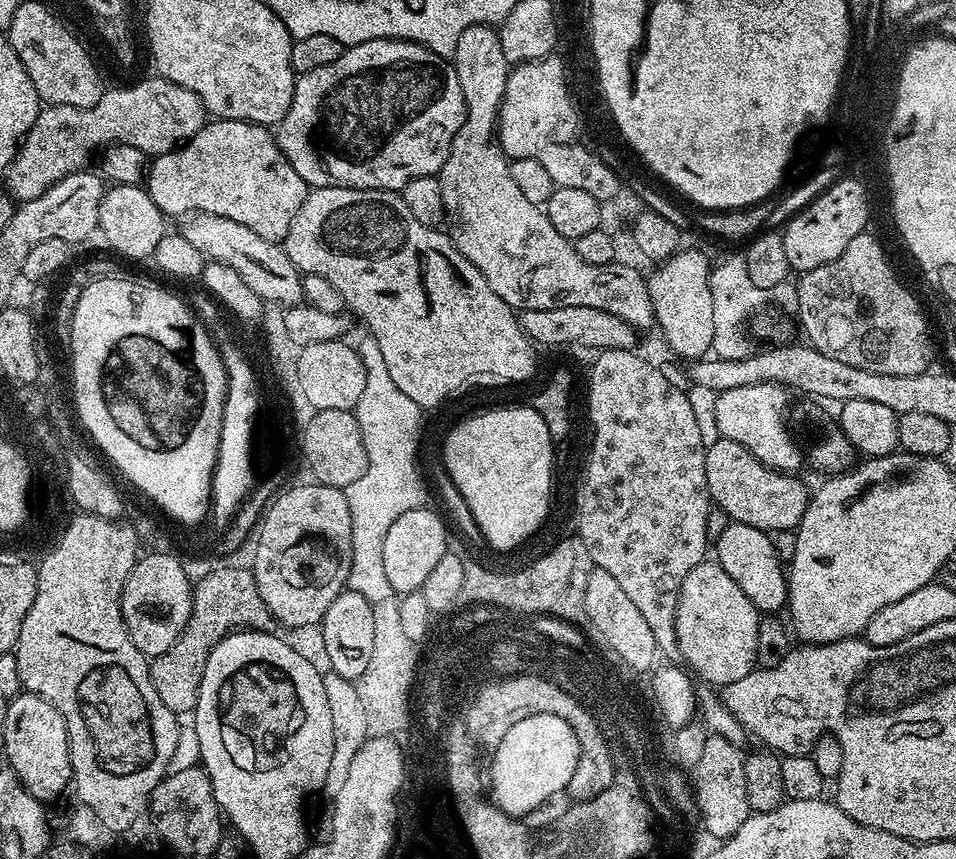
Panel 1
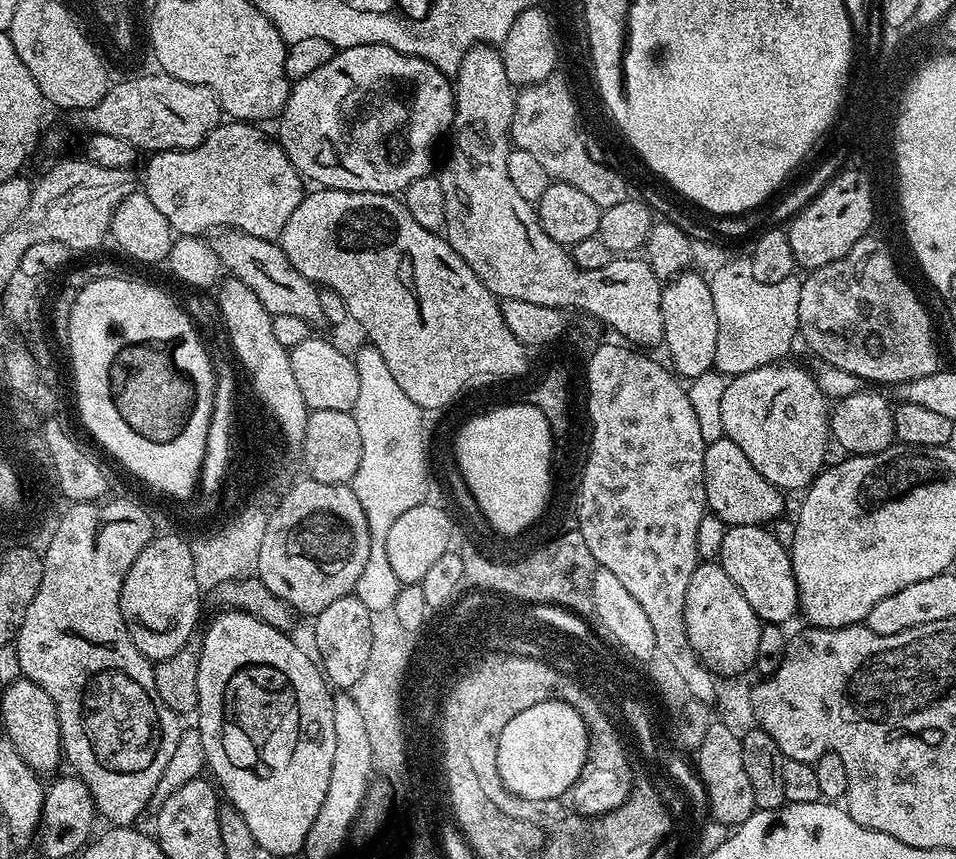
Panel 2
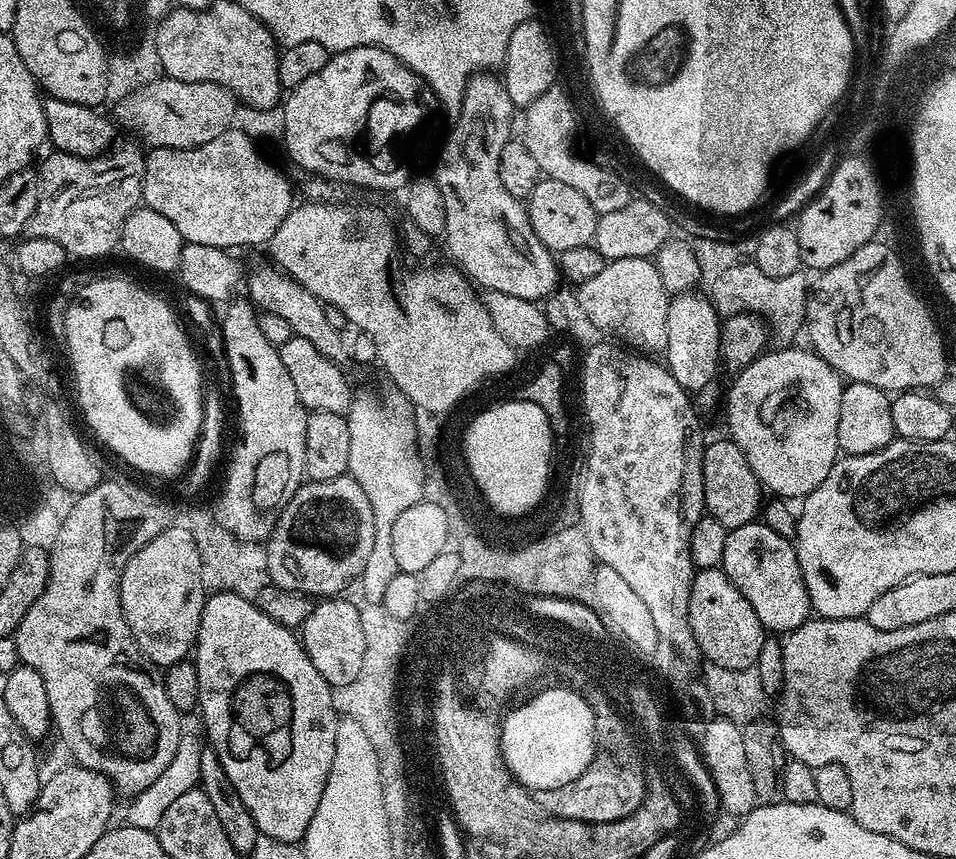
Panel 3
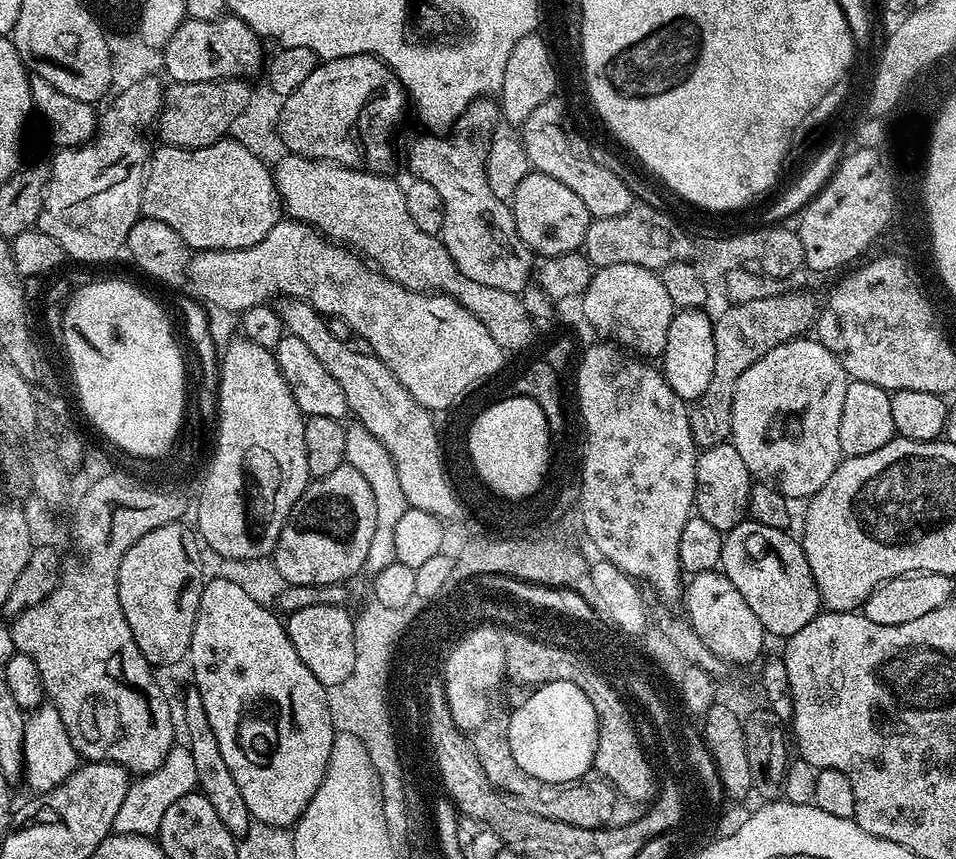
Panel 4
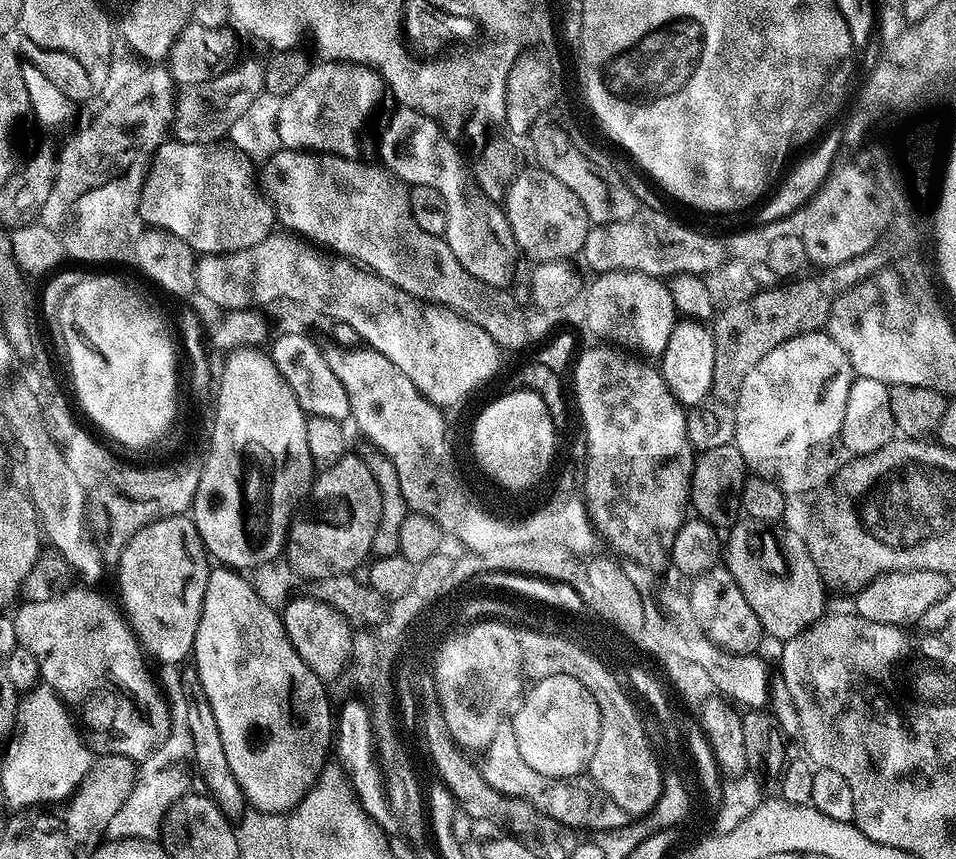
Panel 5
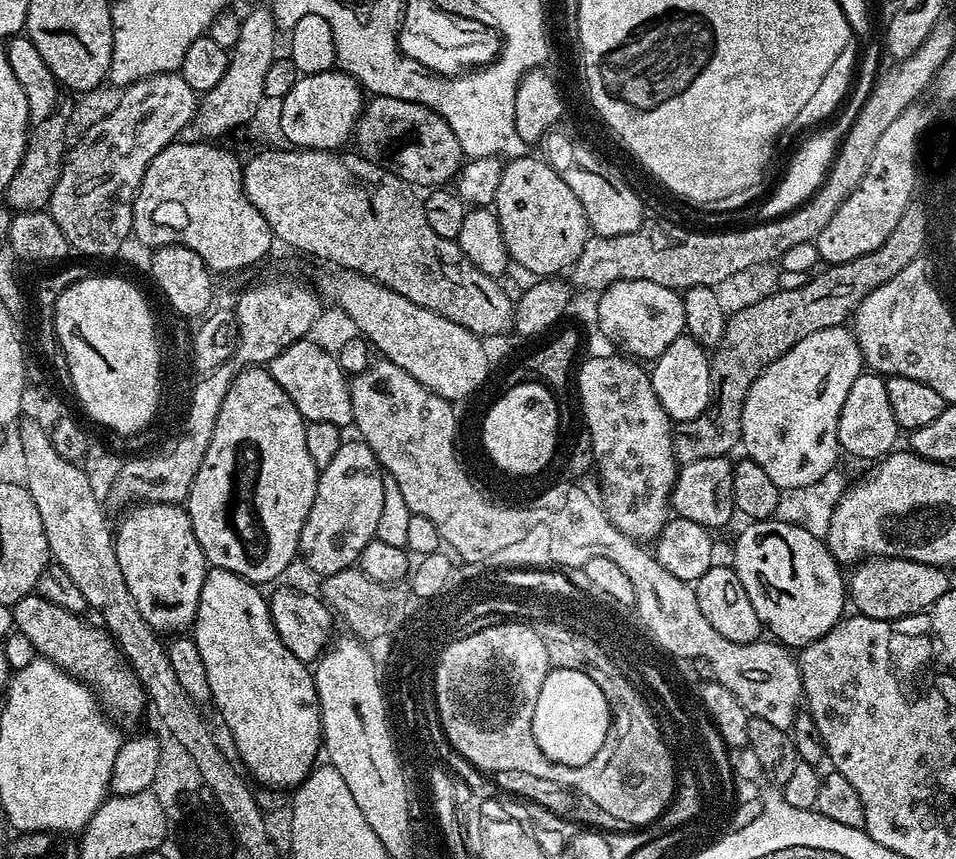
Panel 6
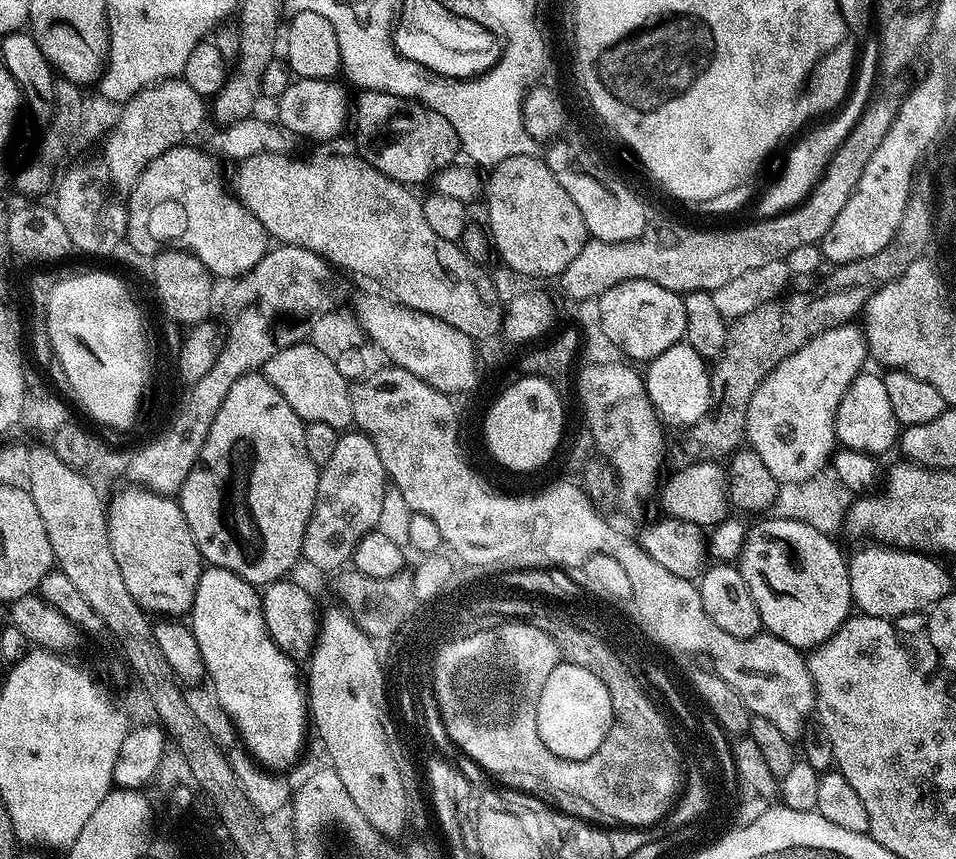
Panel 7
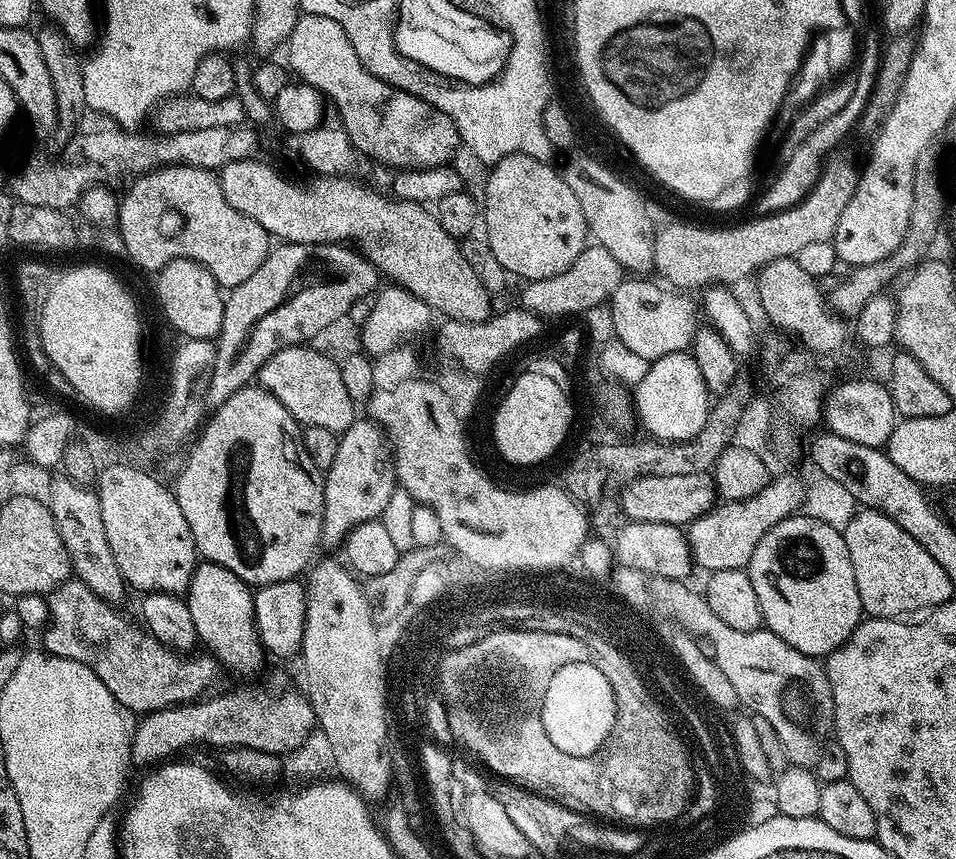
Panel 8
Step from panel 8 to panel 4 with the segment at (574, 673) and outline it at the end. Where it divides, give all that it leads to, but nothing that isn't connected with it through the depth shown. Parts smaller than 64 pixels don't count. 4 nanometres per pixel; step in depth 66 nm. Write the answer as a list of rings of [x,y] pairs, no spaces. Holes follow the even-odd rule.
[[[550,682],[541,684],[535,690],[529,691],[524,704],[520,704],[508,717],[508,731],[510,750],[522,770],[532,774],[534,778],[544,782],[558,782],[559,784],[571,784],[584,779],[584,775],[591,769],[596,748],[600,744],[602,721],[596,716],[592,700],[574,686],[574,682]]]

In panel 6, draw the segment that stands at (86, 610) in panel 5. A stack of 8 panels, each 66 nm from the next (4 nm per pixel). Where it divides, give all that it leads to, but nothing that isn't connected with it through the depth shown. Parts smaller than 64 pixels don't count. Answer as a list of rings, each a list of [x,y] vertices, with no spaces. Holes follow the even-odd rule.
[[[38,594],[24,596],[12,605],[12,613],[16,619],[15,631],[26,634],[41,657],[88,685],[100,707],[113,721],[136,720],[143,714],[144,706],[146,708],[144,688],[107,628],[83,620],[83,615],[62,610],[62,606],[50,603]]]

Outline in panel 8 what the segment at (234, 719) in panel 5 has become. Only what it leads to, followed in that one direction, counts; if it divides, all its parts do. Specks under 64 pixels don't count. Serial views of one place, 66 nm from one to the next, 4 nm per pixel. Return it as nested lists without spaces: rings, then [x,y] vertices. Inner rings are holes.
[[[211,562],[197,563],[192,581],[188,583],[188,591],[186,599],[190,606],[190,614],[194,617],[194,630],[201,645],[205,644],[207,651],[220,661],[225,669],[228,668],[238,675],[244,676],[240,678],[248,678],[251,672],[256,672],[260,668],[260,663],[266,660],[266,653],[262,645],[260,645],[260,635],[256,633],[256,623],[254,622],[254,602],[252,597],[253,589],[245,584],[243,580],[239,580],[230,570],[226,570],[222,566]]]

